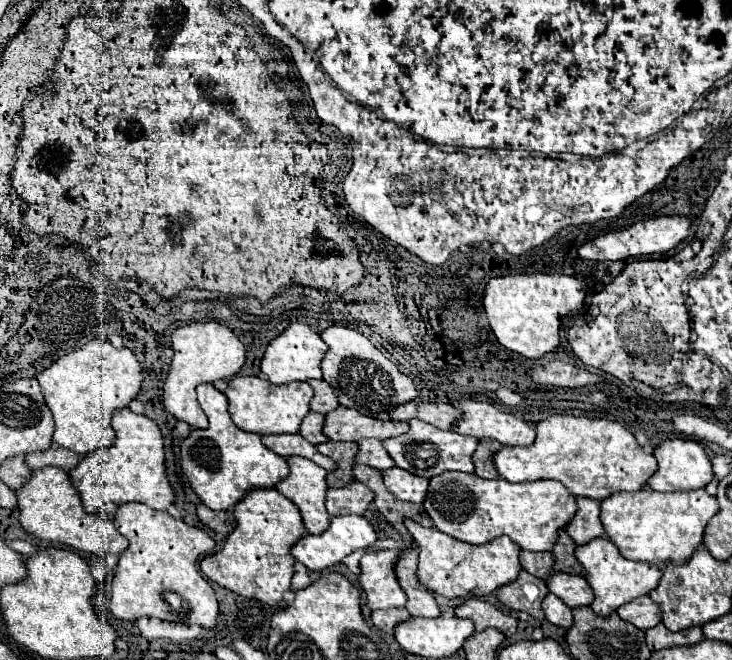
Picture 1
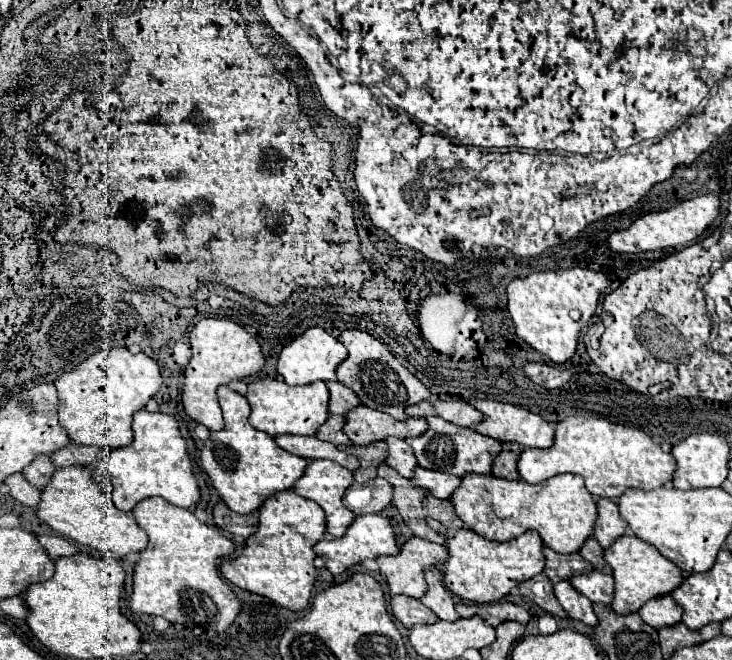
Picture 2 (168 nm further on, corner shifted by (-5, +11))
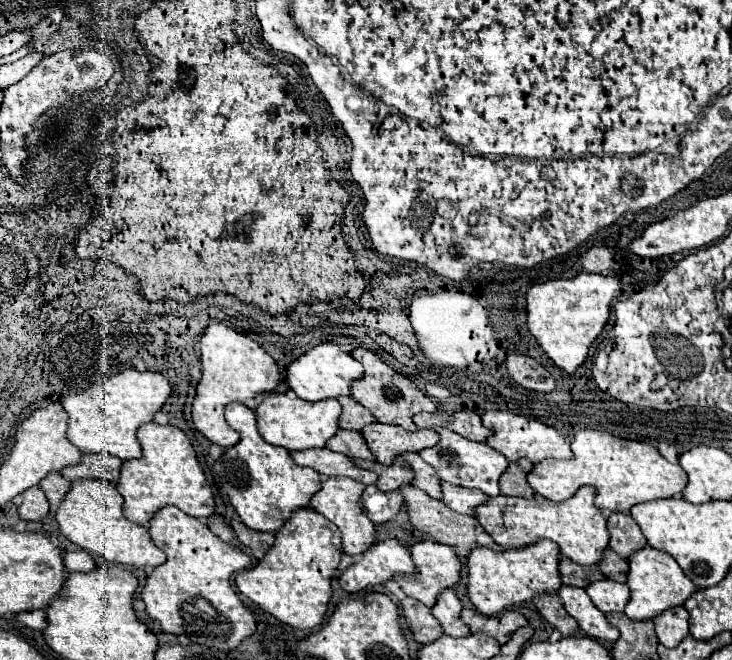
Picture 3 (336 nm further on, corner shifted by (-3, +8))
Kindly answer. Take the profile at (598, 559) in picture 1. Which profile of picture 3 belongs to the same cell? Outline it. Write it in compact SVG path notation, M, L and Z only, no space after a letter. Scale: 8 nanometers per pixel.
M645 547L637 553L633 553L629 557L629 567L631 569L629 569L627 585L631 589L631 601L625 607L625 615L629 619L635 619L635 621L655 619L663 611L683 605L685 599L689 599L697 591L693 581L681 571L677 561L673 561L669 557L669 553L661 553L653 547Z

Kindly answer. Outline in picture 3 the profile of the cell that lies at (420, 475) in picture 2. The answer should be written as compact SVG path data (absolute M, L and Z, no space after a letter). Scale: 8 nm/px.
M443 483L441 487L443 487L443 503L463 515L475 515L475 509L491 499L489 495L485 495L483 491L477 491L477 489L453 487L449 483Z

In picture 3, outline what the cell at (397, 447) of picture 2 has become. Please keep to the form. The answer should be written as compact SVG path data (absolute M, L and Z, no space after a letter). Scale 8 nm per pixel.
M411 453L411 455L403 455L403 459L407 459L413 467L413 473L415 473L415 479L413 479L413 485L419 487L421 491L425 491L427 495L431 495L433 499L439 499L441 501L441 477L433 471L433 467L429 467L429 463L425 463L417 453Z

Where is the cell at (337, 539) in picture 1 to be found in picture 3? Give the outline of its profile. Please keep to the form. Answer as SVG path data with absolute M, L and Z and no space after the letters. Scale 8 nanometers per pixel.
M385 539L369 547L365 555L359 555L355 563L341 573L339 583L349 593L361 593L415 571L411 553L399 541Z

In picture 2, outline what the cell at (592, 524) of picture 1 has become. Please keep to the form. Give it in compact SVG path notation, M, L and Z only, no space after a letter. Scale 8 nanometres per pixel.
M597 498L597 520L593 526L593 536L597 542L607 548L611 540L623 536L627 530L627 522L619 516L619 508L613 500Z

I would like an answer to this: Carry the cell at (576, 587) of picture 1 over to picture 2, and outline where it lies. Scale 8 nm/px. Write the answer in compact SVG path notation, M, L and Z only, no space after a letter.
M591 570L587 574L575 574L569 578L571 586L583 594L585 598L589 598L591 602L601 602L601 604L609 604L611 602L611 594L613 594L613 580L609 574Z

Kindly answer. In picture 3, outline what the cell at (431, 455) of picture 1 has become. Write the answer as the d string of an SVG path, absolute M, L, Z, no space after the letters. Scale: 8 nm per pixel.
M437 427L435 429L441 435L441 443L437 443L437 447L431 447L429 451L421 451L419 455L431 465L435 467L435 471L441 475L443 481L459 485L459 487L471 487L471 489L479 489L491 497L499 495L499 477L509 469L509 461L493 451L487 443L475 443L469 441L461 435L457 435L451 429L443 429Z

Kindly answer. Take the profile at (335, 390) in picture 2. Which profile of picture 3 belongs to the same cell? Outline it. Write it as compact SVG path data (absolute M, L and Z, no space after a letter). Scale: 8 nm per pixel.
M345 397L339 399L343 413L341 413L341 429L349 429L349 431L361 431L363 427L377 423L377 419L371 415L371 411L367 411L363 405L359 405L353 397Z

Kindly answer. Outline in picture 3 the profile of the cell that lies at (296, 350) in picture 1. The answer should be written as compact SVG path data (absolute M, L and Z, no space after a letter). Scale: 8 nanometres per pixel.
M323 343L323 345L313 347L311 351L307 351L305 355L301 355L297 361L289 365L287 381L297 397L315 403L323 399L337 399L341 395L351 395L349 391L351 385L363 379L363 375L365 375L365 369L359 361L355 361L349 353L341 351L337 345Z

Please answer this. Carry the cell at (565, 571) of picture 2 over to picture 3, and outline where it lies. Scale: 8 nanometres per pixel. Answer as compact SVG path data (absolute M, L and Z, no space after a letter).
M567 557L561 559L561 577L563 577L563 585L575 585L575 587L587 587L593 581L601 581L605 579L605 575L599 571L599 567L585 567L585 565L577 565L573 561L569 561Z

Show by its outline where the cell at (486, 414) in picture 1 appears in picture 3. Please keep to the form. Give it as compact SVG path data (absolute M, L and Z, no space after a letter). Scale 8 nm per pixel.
M487 411L481 419L483 419L483 425L493 431L493 435L487 439L487 445L499 451L501 455L505 455L511 463L523 457L527 457L533 463L541 463L543 459L571 459L573 457L569 441L553 427L547 427L535 419L515 415L509 411Z

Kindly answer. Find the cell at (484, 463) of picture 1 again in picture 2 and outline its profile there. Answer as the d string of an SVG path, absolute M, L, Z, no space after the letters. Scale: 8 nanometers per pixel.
M503 442L501 444L501 452L495 456L493 460L493 466L491 466L491 472L499 478L507 478L507 480L513 480L513 478L519 478L517 474L517 458L519 458L519 444L513 444L513 442Z

